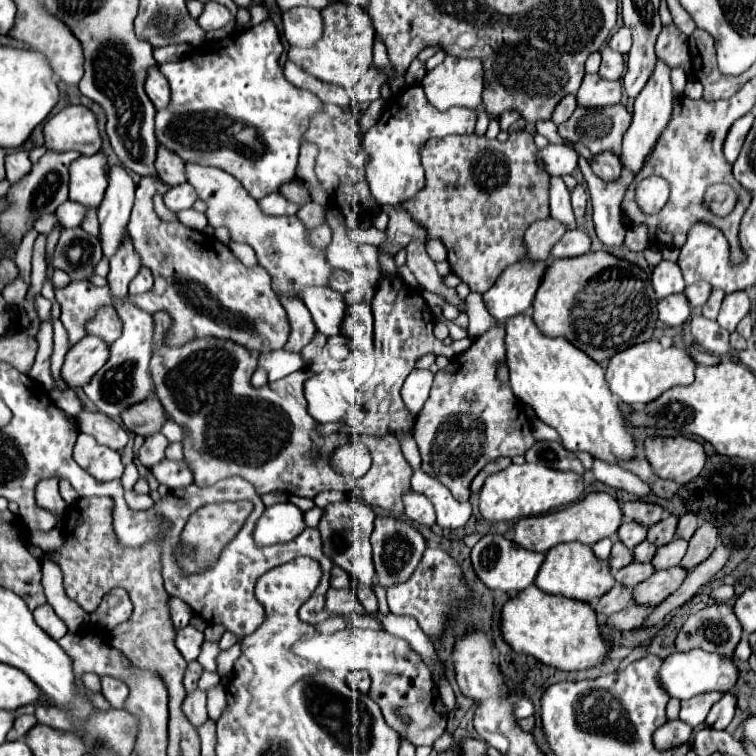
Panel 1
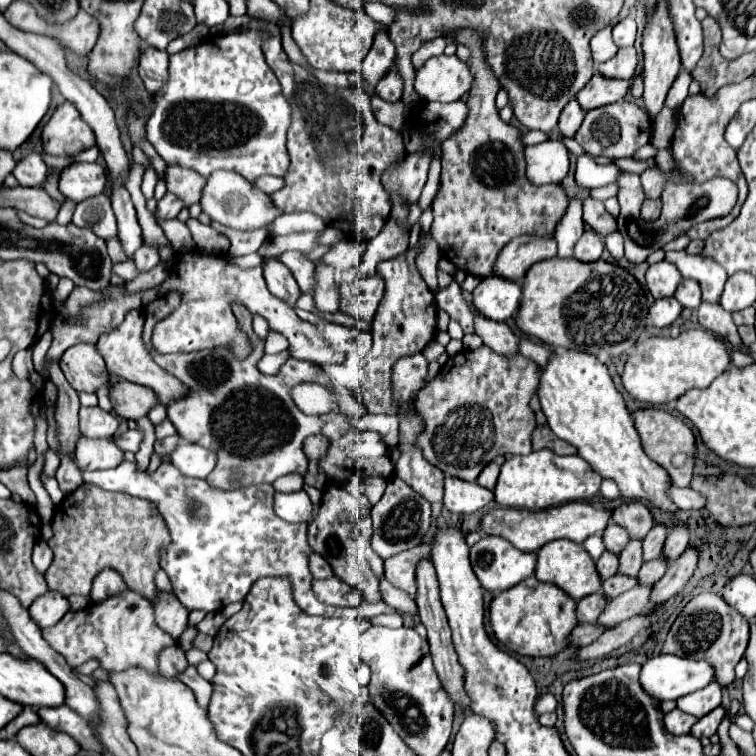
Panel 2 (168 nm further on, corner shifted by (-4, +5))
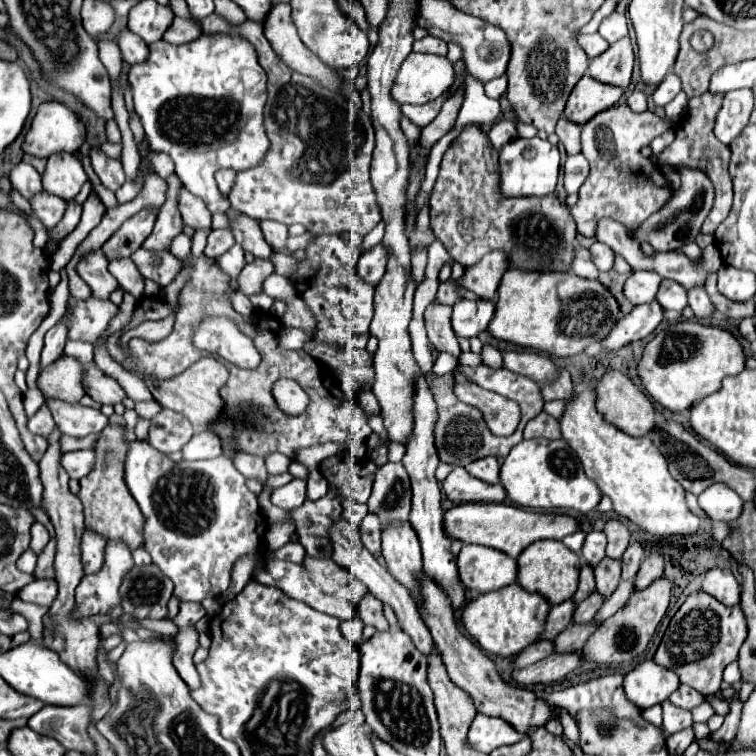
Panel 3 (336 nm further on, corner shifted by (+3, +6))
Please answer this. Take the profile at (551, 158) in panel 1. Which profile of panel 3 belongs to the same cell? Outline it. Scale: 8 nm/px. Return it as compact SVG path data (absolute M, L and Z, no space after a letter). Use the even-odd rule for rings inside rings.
M515 139L501 151L501 193L507 197L531 197L553 193L559 177L559 149L547 139Z

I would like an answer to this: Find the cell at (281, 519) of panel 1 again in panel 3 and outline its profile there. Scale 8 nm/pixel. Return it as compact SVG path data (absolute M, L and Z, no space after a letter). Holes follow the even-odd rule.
M293 479L291 483L275 489L271 493L271 503L285 509L287 513L301 507L303 501L305 501L305 483L303 479Z

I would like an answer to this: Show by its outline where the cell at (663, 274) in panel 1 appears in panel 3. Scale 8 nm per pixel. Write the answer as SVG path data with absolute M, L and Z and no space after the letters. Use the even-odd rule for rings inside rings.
M633 271L631 277L625 281L625 297L633 305L643 305L655 299L657 289L661 285L659 273L653 271Z

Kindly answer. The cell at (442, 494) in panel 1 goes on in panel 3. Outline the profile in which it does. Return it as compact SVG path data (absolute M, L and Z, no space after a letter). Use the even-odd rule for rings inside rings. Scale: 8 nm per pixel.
M455 467L443 481L443 491L453 503L469 501L505 501L505 489L501 485L489 485L471 477L463 467Z

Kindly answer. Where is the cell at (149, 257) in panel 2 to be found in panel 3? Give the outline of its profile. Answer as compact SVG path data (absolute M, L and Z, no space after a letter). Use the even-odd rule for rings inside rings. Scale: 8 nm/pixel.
M171 175L167 179L167 185L169 185L167 201L163 203L163 207L159 211L153 233L141 245L143 249L149 249L149 251L169 251L173 237L181 233L183 221L181 221L181 215L179 215L179 209L177 209L177 193L179 193L181 181L177 179L177 175Z

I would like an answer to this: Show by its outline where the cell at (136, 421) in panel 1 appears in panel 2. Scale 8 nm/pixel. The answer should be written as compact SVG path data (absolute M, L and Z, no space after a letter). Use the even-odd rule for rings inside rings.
M118 380L110 388L110 400L114 406L114 414L126 420L138 420L146 416L148 410L158 402L152 390L128 380Z

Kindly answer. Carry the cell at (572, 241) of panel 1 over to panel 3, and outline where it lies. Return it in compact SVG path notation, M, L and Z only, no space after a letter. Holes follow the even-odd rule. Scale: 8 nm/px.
M595 241L595 243L589 247L589 251L591 251L591 261L593 261L599 269L609 271L609 269L613 267L613 257L615 257L613 249L609 249L607 245L601 245L599 241Z

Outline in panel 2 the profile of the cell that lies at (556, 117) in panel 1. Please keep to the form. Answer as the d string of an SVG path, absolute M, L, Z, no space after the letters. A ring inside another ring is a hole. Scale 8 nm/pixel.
M572 100L560 114L560 122L558 122L558 130L562 132L562 136L566 138L574 138L574 134L578 132L578 128L582 126L584 120L584 112L580 110L580 104L576 100Z

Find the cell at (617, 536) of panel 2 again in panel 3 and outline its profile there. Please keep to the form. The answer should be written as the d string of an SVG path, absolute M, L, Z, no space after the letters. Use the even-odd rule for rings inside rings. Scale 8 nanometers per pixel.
M591 531L583 545L583 559L589 565L597 565L605 557L605 533L603 531Z

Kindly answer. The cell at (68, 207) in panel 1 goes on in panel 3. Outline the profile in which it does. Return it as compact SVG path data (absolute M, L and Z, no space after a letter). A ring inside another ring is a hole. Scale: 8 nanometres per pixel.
M145 251L143 253L133 253L131 261L137 265L139 273L151 281L155 281L159 287L167 287L175 275L179 259L175 259L169 251Z

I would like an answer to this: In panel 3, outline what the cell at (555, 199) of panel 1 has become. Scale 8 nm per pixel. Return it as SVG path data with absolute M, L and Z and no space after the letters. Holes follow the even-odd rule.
M577 245L577 253L573 257L573 269L571 271L579 277L589 277L589 279L595 279L599 275L599 269L589 259L589 251L583 249L581 245Z

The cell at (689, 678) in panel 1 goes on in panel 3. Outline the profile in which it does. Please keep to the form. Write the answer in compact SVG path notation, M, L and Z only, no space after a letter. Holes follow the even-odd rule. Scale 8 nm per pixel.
M643 661L625 675L625 695L641 709L663 703L677 687L679 677L655 661Z

